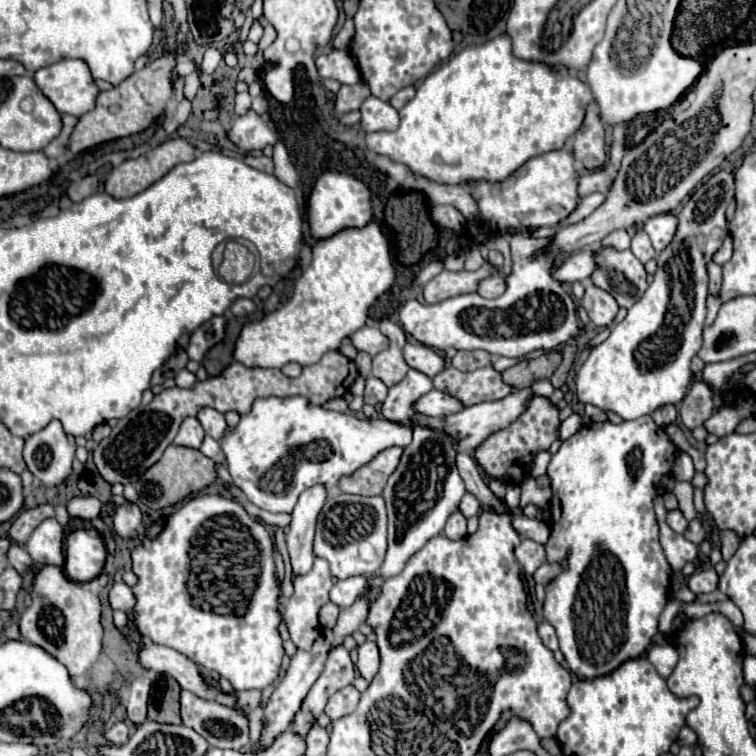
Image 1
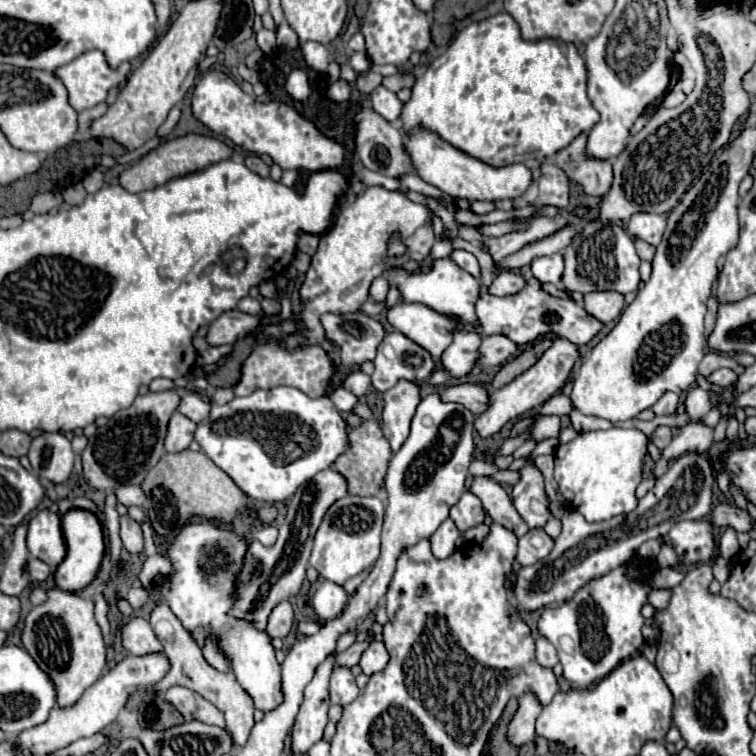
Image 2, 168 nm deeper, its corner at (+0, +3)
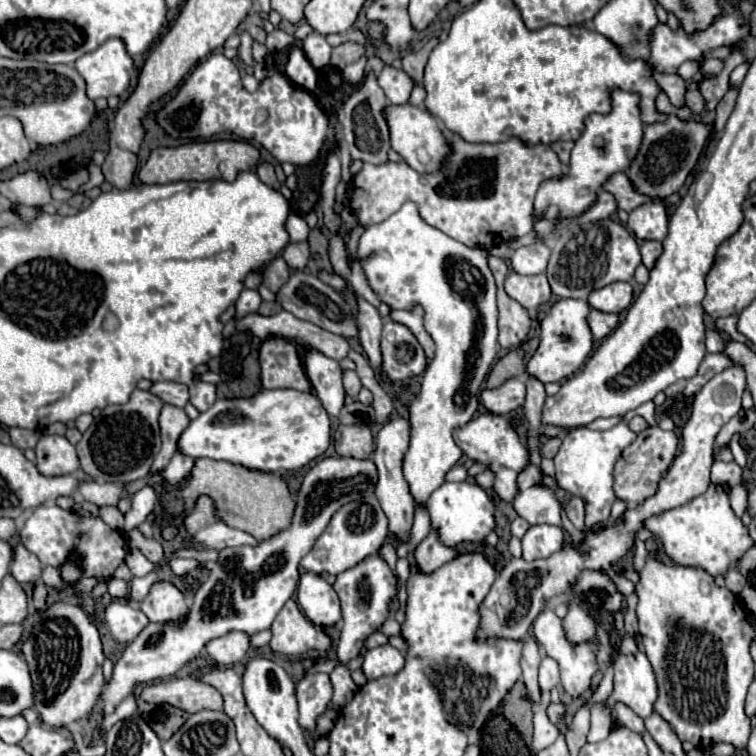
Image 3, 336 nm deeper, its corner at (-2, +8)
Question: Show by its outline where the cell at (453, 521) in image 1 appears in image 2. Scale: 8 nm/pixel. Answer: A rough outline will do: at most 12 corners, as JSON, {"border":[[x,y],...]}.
{"border":[[446,519],[430,537],[432,553],[446,559],[464,543],[464,533]]}

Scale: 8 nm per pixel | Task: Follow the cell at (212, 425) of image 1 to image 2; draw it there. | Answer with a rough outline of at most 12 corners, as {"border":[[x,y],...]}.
{"border":[[186,393],[178,407],[194,423],[204,421],[210,403],[194,393]]}

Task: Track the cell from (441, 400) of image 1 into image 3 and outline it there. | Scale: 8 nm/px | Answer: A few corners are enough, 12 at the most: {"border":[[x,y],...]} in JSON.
{"border":[[506,380],[500,388],[484,390],[482,404],[494,414],[522,408],[524,382]]}

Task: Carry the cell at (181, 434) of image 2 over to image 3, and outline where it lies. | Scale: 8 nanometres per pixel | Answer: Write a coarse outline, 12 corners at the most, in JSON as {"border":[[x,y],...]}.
{"border":[[164,404],[160,412],[162,450],[150,472],[162,470],[176,454],[176,442],[188,426],[182,408]]}

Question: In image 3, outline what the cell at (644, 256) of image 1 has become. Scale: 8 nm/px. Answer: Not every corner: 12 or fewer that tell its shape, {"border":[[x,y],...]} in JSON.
{"border":[[644,242],[640,248],[642,264],[654,268],[662,254],[662,242]]}

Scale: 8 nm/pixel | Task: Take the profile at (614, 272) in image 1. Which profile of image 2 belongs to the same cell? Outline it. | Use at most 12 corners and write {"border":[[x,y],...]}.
{"border":[[586,223],[564,253],[568,293],[636,291],[640,257],[614,223]]}

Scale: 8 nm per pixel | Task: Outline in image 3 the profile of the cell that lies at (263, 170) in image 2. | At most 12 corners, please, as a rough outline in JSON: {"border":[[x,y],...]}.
{"border":[[260,164],[256,174],[264,184],[274,186],[276,174],[270,164]]}

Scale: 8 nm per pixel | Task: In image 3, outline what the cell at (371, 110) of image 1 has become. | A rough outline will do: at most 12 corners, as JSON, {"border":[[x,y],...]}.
{"border":[[382,68],[378,84],[388,102],[406,104],[414,80],[402,68]]}

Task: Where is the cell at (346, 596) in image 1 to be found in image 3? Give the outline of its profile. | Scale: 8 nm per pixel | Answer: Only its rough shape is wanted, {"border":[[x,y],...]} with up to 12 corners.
{"border":[[304,572],[296,602],[318,626],[340,620],[340,600],[332,584]]}

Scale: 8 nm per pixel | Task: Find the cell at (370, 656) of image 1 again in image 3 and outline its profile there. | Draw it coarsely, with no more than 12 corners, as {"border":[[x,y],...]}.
{"border":[[390,644],[364,654],[362,672],[368,680],[398,674],[404,656]]}

